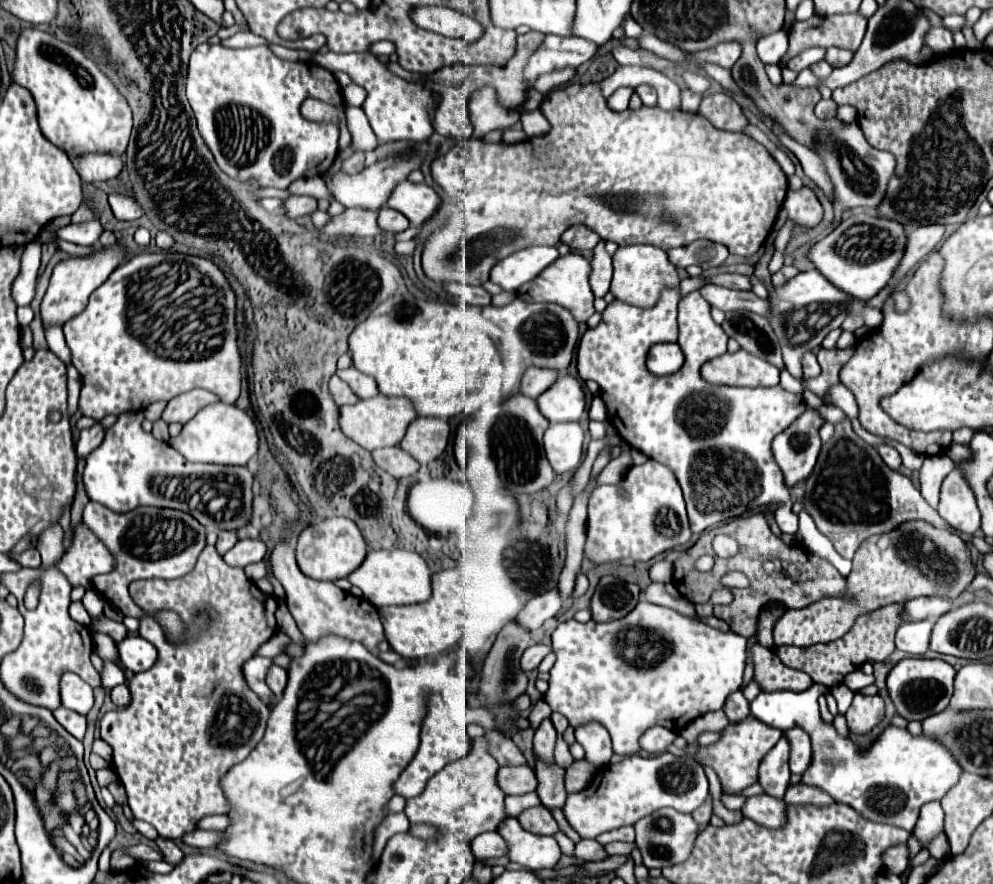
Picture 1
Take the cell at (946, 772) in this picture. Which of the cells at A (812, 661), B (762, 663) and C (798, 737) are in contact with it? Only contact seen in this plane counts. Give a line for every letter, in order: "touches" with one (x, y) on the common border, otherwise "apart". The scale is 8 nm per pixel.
A: touches (820, 684)
B: touches (787, 690)
C: touches (810, 743)

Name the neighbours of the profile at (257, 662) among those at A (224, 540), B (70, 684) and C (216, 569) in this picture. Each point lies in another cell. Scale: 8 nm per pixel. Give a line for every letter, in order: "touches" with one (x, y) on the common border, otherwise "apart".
A: apart
B: apart
C: touches (249, 686)

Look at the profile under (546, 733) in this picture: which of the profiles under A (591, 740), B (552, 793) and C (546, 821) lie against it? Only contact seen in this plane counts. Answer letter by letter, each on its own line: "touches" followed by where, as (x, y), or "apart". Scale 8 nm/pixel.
A: apart
B: touches (544, 759)
C: apart

